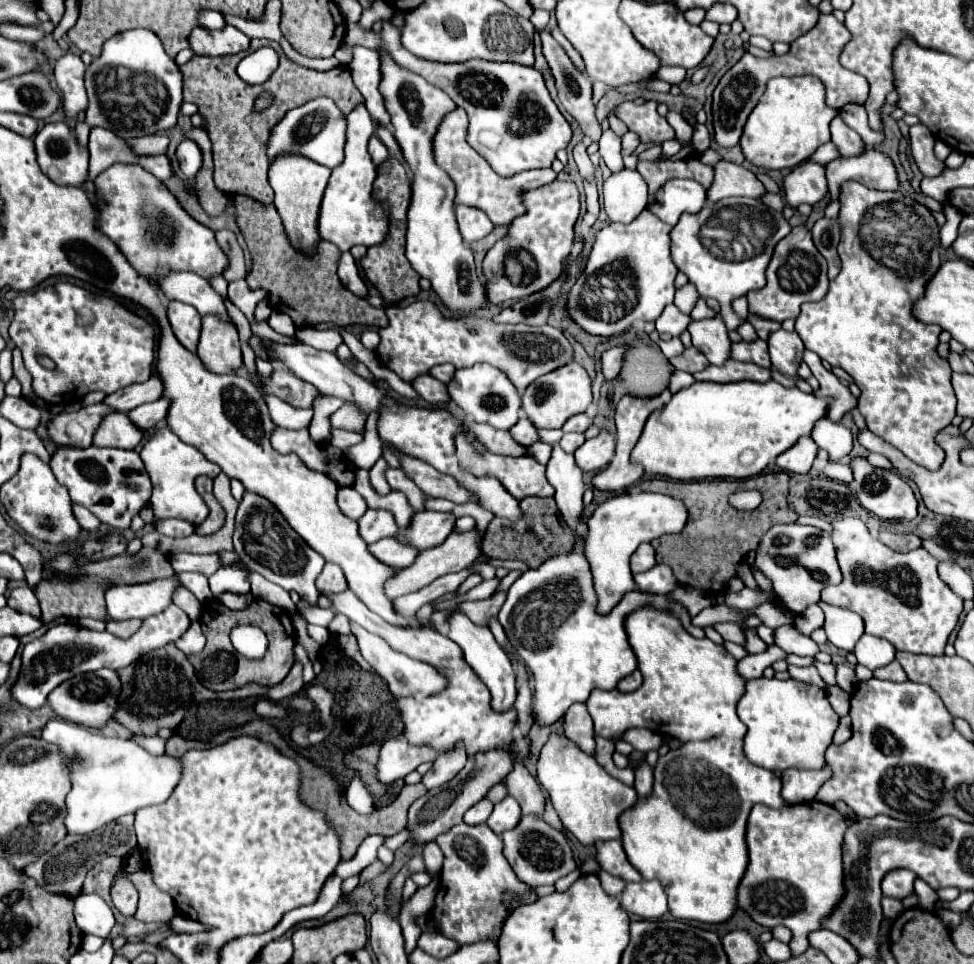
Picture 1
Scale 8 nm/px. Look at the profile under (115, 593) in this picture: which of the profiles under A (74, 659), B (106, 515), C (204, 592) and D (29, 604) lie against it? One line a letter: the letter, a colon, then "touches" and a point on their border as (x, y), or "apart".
A: touches (159, 612)
B: apart
C: touches (178, 579)
D: apart

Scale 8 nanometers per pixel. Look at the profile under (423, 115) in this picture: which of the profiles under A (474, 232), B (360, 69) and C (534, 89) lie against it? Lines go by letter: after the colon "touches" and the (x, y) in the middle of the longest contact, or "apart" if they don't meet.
A: touches (459, 227)
B: touches (379, 89)
C: touches (421, 77)

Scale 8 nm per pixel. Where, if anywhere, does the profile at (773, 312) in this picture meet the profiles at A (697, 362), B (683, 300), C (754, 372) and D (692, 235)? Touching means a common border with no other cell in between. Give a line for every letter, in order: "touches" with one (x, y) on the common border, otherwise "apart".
A: apart
B: apart
C: apart
D: touches (769, 262)

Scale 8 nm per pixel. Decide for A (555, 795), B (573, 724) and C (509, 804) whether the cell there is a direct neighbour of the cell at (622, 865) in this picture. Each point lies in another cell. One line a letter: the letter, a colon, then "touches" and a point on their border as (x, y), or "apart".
A: touches (606, 840)
B: apart
C: apart

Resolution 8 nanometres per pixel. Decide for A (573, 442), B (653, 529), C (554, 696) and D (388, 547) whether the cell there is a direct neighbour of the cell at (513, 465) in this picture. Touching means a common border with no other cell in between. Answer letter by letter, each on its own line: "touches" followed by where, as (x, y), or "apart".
A: apart
B: apart
C: touches (549, 481)
D: apart

